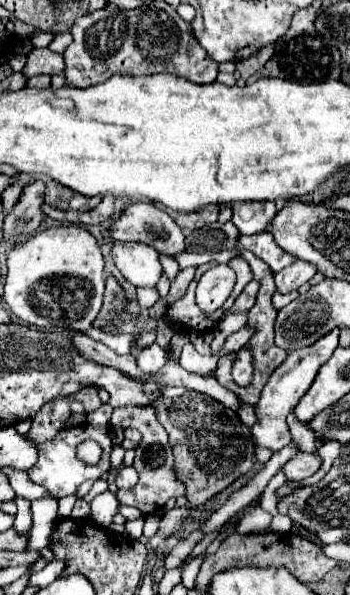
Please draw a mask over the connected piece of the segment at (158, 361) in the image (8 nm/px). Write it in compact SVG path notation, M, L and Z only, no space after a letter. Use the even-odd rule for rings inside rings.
M150 345L146 349L140 351L140 355L136 357L138 365L142 367L142 371L148 371L148 373L154 373L154 371L160 371L160 367L166 363L166 351L160 347L160 345Z

